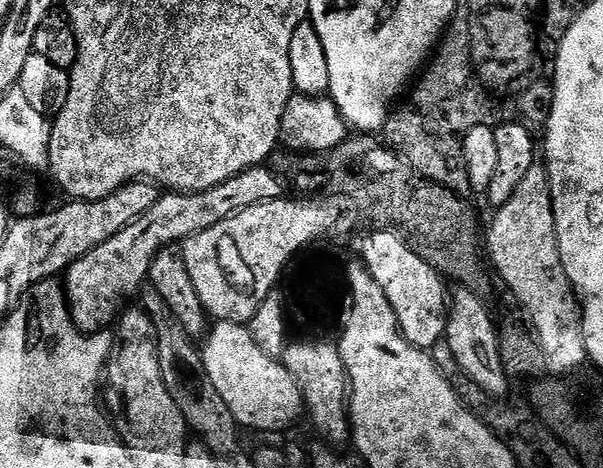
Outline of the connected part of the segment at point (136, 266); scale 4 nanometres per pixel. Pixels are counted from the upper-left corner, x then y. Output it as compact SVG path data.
M261 165L248 167L220 185L214 185L214 189L161 194L159 201L146 209L142 217L126 225L122 233L114 233L110 241L98 245L98 249L90 249L86 257L69 265L62 286L66 292L68 311L77 327L85 333L99 332L99 327L106 326L112 318L113 322L121 314L124 299L131 295L133 298L134 293L145 284L152 258L157 252L171 248L191 235L202 233L202 229L210 229L210 225L218 225L218 221L228 219L248 207L281 198L280 187L282 183L276 172Z

